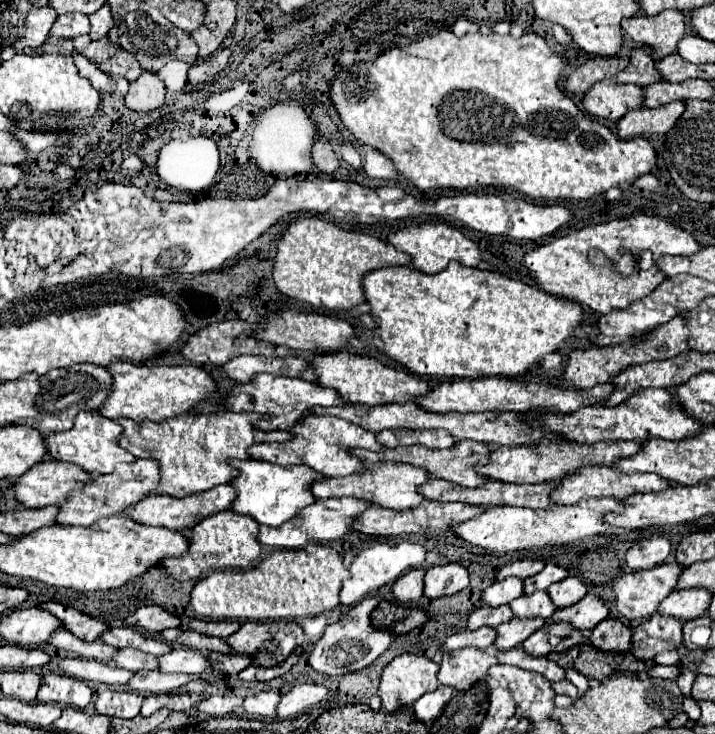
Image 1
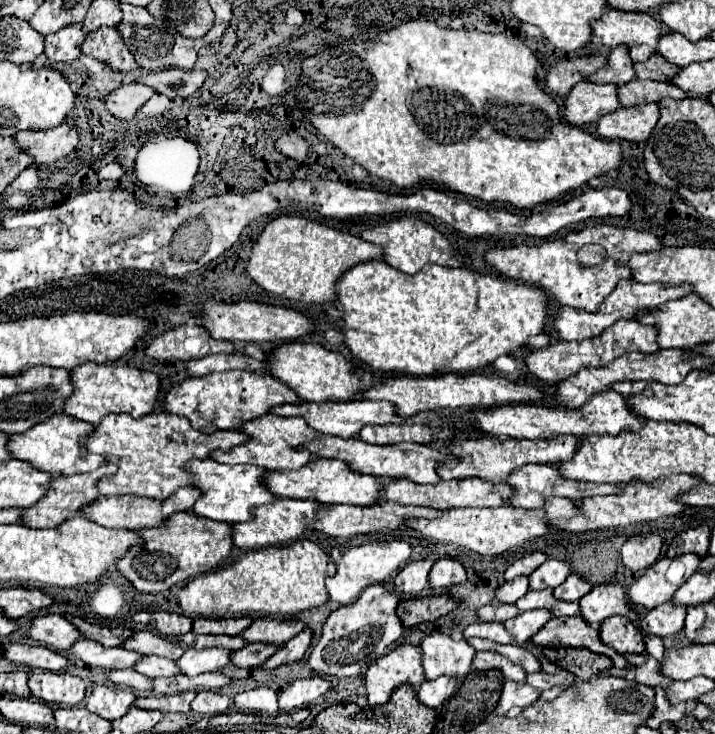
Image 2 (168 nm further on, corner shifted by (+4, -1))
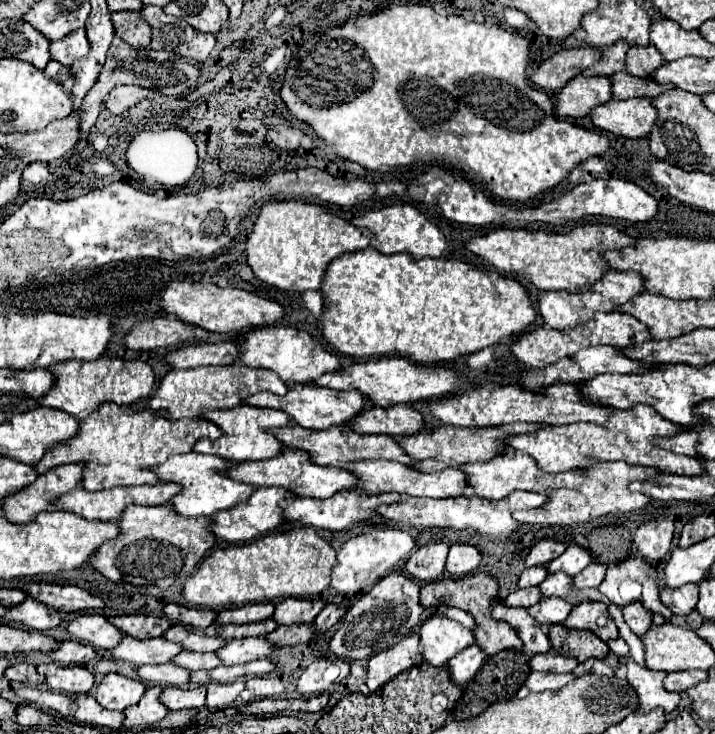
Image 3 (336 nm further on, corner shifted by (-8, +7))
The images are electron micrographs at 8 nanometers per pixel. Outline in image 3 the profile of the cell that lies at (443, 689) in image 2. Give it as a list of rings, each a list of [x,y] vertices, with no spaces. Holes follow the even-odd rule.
[[[478,644],[474,648],[466,648],[464,652],[460,652],[460,656],[448,660],[450,680],[458,686],[466,684],[480,670],[482,662],[484,662],[484,652],[480,650]]]

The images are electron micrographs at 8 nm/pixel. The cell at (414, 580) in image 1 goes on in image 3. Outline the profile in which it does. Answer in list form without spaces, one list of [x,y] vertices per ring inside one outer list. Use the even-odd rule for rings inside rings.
[[[442,542],[422,546],[408,558],[406,570],[414,580],[434,582],[444,574],[446,556],[448,556],[448,546]]]

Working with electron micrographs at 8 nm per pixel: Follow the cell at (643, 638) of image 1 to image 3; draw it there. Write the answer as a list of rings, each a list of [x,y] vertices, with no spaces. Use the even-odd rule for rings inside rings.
[[[686,584],[684,588],[676,588],[676,590],[664,588],[660,592],[660,598],[664,606],[672,610],[672,614],[688,616],[698,602],[698,584]]]

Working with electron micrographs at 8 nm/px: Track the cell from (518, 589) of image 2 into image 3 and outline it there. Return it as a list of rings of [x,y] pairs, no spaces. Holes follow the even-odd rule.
[[[532,566],[532,568],[526,568],[526,570],[520,574],[518,586],[520,586],[520,588],[538,586],[546,576],[548,576],[548,572],[546,572],[546,568],[544,568],[544,566]]]

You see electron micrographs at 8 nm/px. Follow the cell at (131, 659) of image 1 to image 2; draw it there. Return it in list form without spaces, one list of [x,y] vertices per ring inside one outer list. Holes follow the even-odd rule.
[[[142,656],[142,660],[134,666],[144,676],[160,678],[160,676],[178,676],[180,668],[176,668],[176,662],[160,656]]]

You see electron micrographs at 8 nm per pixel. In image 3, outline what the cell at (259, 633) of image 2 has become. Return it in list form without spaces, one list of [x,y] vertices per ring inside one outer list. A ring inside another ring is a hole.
[[[320,598],[312,600],[282,600],[276,610],[272,620],[278,624],[312,624],[316,614],[324,608],[324,602]]]

